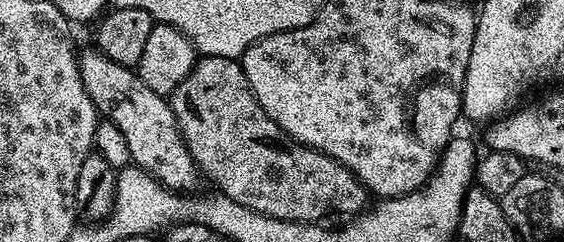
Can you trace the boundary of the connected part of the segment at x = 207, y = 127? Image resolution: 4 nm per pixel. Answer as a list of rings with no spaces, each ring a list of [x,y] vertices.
[[[220,56],[199,57],[192,72],[168,95],[176,124],[180,128],[186,147],[199,171],[211,182],[213,189],[225,198],[236,200],[249,210],[272,216],[281,222],[313,222],[326,220],[329,214],[357,216],[367,209],[368,191],[344,164],[332,160],[310,146],[299,146],[266,115],[256,100],[252,88],[242,71],[241,61]]]

